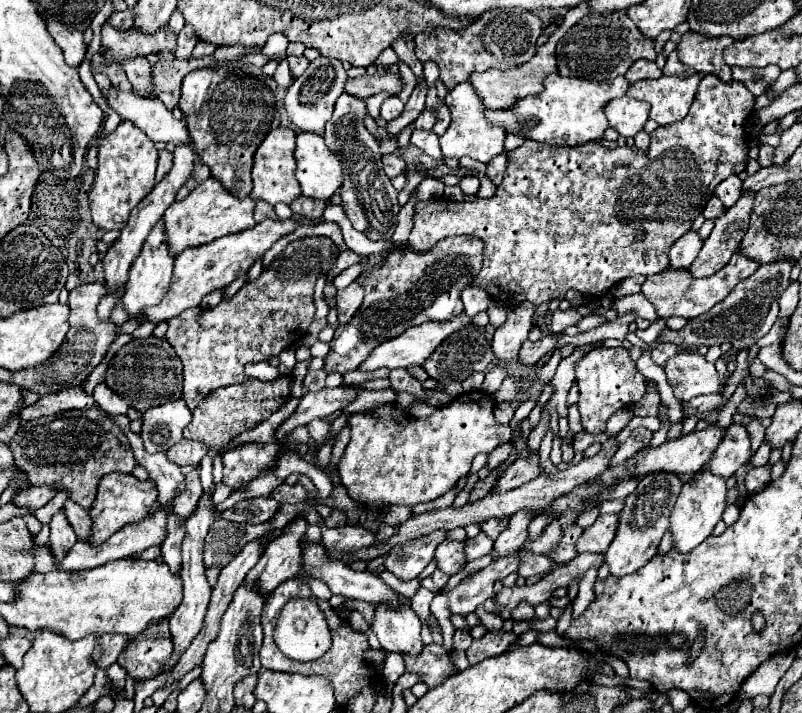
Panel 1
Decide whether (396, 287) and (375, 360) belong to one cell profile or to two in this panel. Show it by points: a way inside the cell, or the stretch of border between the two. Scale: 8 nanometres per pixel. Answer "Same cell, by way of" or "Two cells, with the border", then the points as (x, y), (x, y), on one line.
Two cells, with the border (359, 369), (368, 359), (372, 350), (383, 344), (386, 340), (400, 336), (408, 328), (420, 326), (424, 322), (452, 319), (462, 314), (463, 311)

